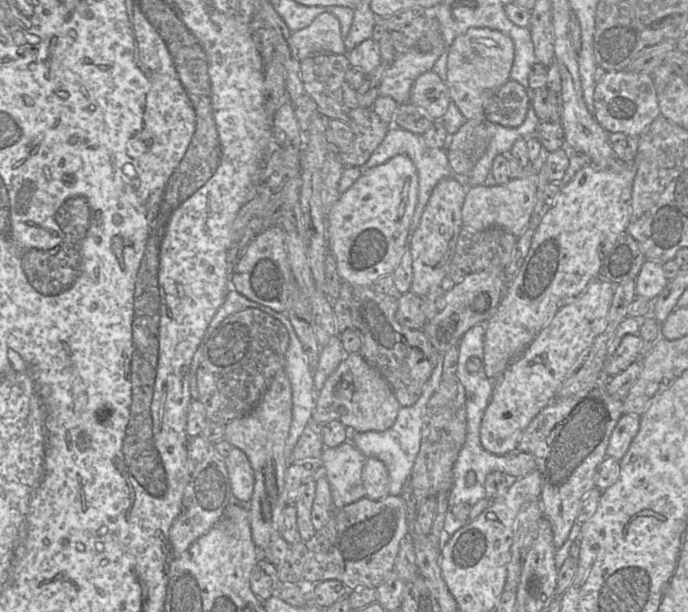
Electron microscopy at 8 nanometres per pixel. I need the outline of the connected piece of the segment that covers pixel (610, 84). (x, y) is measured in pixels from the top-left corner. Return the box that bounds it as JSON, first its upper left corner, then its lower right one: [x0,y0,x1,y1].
[593,71,660,137]

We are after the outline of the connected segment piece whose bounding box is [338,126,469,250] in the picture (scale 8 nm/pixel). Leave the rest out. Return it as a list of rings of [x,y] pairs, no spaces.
[[[390,126],[383,141],[375,149],[375,151],[372,153],[372,155],[364,165],[362,165],[361,167],[344,168],[339,182],[338,190],[341,194],[344,193],[354,184],[354,182],[360,177],[363,171],[381,165],[394,156],[401,154],[406,155],[411,159],[417,169],[419,179],[418,202],[410,223],[409,233],[406,240],[406,250],[409,250],[412,236],[418,227],[425,206],[431,196],[433,189],[439,183],[439,181],[443,178],[451,177],[457,180],[466,189],[469,188],[468,176],[457,174],[451,169],[448,162],[446,150],[444,148],[430,148],[423,142],[421,136],[418,136],[417,134],[396,126]]]

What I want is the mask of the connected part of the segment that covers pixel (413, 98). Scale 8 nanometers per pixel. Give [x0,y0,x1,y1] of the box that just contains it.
[410,71,451,120]

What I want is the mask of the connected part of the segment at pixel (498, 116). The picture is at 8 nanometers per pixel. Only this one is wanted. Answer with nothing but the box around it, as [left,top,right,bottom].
[485,79,527,127]

